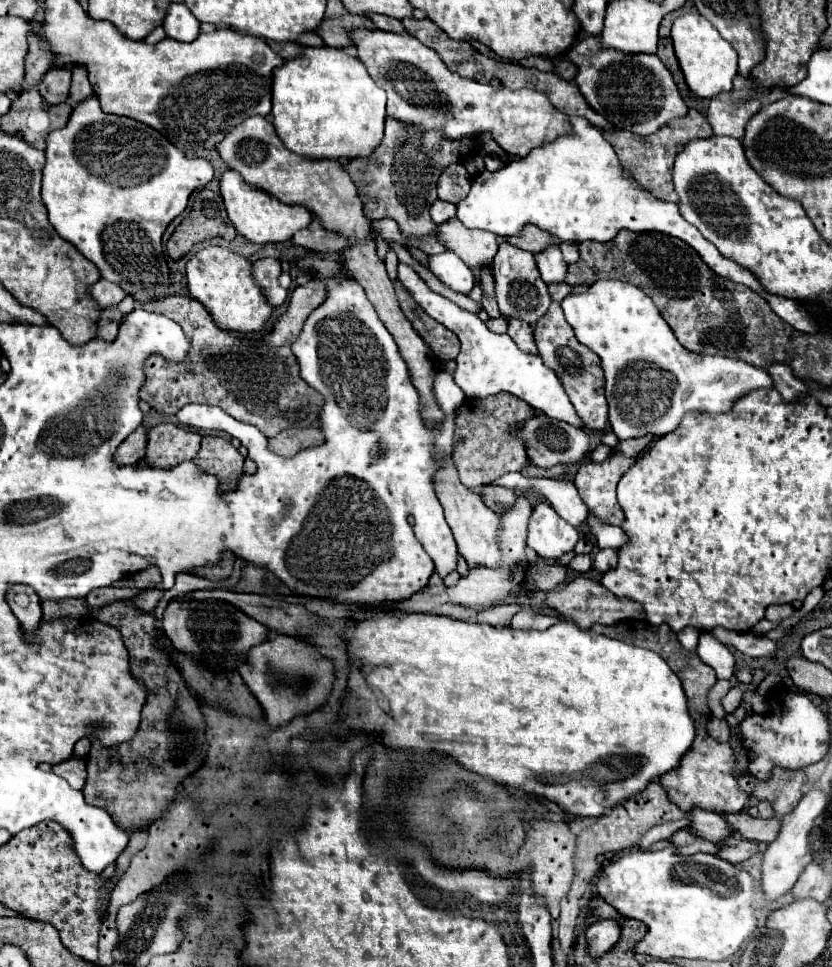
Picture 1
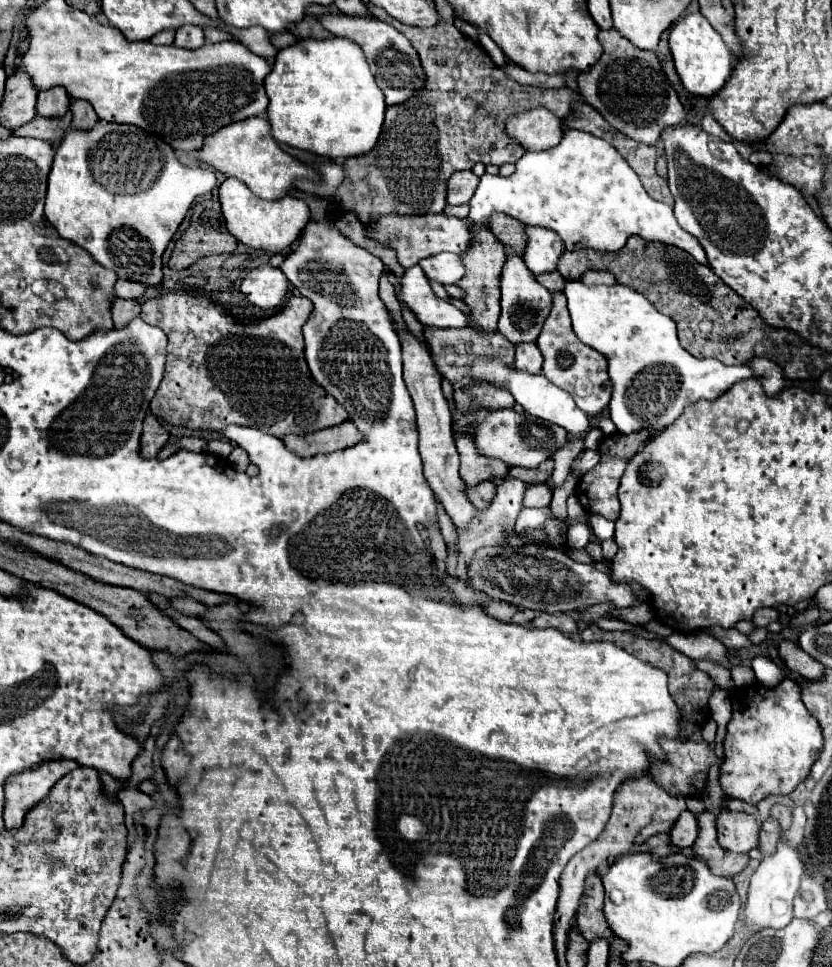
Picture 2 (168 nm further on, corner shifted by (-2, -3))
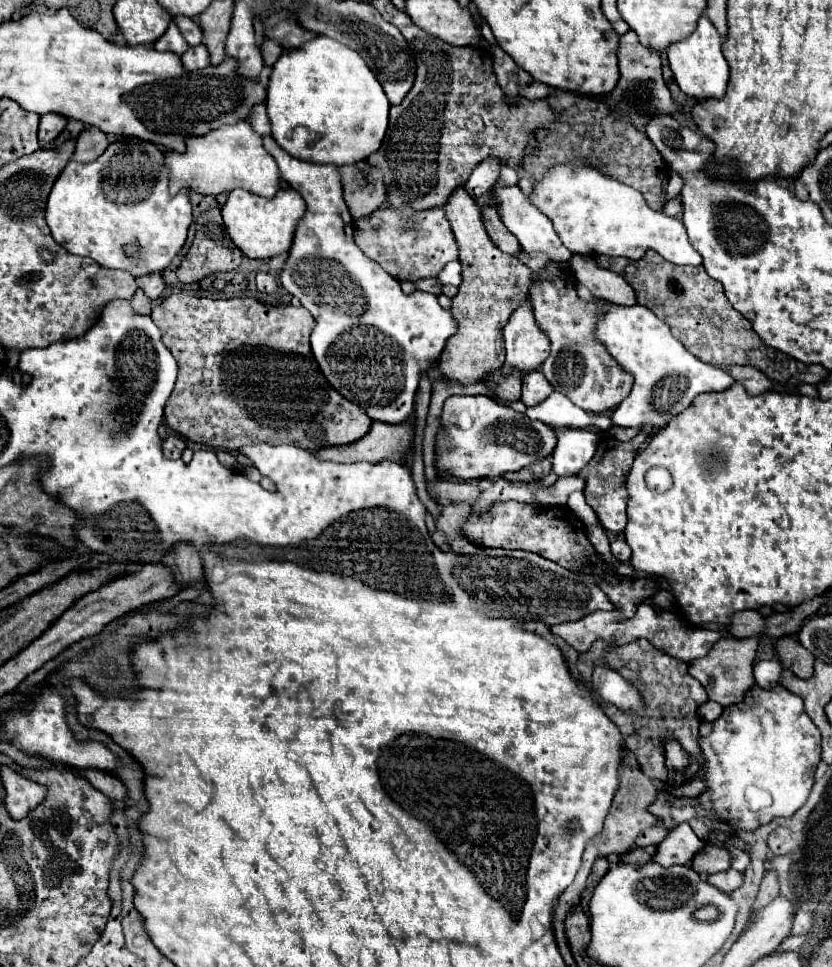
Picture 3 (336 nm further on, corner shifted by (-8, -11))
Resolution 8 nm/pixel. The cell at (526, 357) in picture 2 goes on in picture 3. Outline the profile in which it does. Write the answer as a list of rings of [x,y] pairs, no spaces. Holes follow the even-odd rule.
[[[534,369],[530,373],[524,373],[524,377],[522,377],[522,399],[520,401],[524,405],[536,405],[544,397],[548,397],[548,393],[552,393],[552,391],[554,389],[546,381],[544,373],[540,369]]]

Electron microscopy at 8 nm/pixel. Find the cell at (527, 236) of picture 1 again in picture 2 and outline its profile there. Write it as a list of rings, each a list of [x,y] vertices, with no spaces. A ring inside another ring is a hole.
[[[496,213],[490,219],[490,231],[496,235],[496,239],[500,243],[504,243],[510,251],[514,251],[516,255],[524,253],[526,247],[526,239],[524,239],[524,225],[514,219],[514,217],[506,217],[504,213]]]

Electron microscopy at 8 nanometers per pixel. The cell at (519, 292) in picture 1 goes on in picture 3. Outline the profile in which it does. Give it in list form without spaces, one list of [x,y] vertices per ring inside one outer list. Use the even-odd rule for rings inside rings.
[[[526,299],[512,313],[502,333],[506,347],[504,371],[518,369],[520,373],[528,373],[532,369],[538,369],[550,353],[550,339],[534,319],[534,309],[530,299]]]

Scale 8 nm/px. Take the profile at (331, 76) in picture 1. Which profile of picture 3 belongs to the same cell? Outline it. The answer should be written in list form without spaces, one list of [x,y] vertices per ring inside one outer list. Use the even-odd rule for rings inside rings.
[[[320,35],[300,47],[286,49],[274,63],[268,83],[266,109],[272,123],[272,137],[286,153],[310,163],[330,163],[340,167],[364,161],[380,149],[388,129],[390,103],[360,53],[340,41]]]

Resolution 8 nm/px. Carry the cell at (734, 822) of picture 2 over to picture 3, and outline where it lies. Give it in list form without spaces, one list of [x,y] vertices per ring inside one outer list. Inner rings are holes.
[[[706,845],[692,861],[692,869],[698,873],[714,873],[714,871],[724,871],[732,863],[732,853],[724,847],[716,845]]]

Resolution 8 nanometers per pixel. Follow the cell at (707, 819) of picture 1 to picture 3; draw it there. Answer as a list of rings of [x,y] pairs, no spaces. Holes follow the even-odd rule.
[[[680,823],[674,827],[668,837],[658,845],[654,861],[672,867],[672,865],[690,865],[698,851],[702,851],[706,841],[702,841],[688,823]]]

